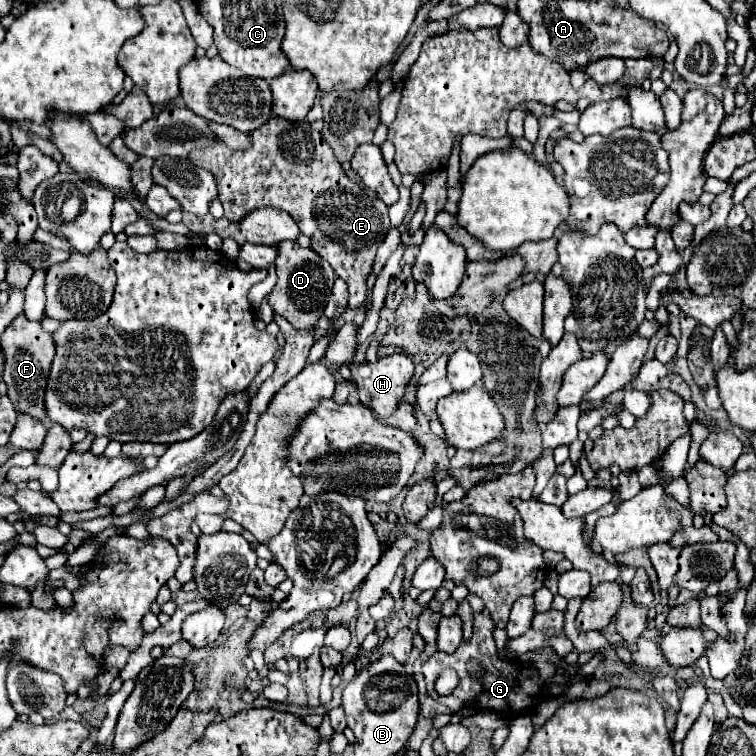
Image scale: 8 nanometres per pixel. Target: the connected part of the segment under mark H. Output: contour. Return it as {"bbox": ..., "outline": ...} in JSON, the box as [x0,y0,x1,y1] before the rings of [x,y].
{"bbox":[348,354,414,416],"outline":[[[392,354],[392,356],[382,356],[378,362],[370,364],[348,364],[352,378],[356,380],[356,388],[360,394],[360,404],[368,406],[370,410],[374,410],[378,416],[390,416],[396,408],[396,404],[402,400],[406,386],[412,380],[414,374],[414,364],[408,356],[404,354]]]}

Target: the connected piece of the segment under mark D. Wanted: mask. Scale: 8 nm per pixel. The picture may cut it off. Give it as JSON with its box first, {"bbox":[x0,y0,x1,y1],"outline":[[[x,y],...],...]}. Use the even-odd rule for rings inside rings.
{"bbox":[268,240,336,330],"outline":[[[284,240],[278,244],[276,272],[278,282],[268,294],[274,312],[284,316],[298,330],[314,328],[316,320],[324,314],[324,306],[332,294],[332,286],[336,280],[332,266],[326,260],[322,260],[312,248],[302,248],[292,240]]]}

